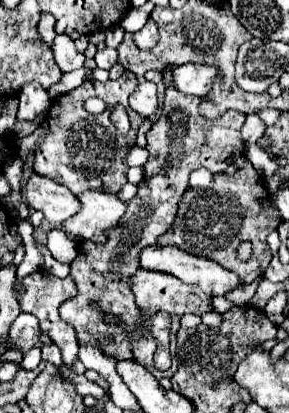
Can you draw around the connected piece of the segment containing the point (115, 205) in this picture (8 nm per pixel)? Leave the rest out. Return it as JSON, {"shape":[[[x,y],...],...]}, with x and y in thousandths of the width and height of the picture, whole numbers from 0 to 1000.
{"shape":[[[294,465],[273,475],[287,504],[253,528],[239,528],[218,542],[218,557],[232,557],[253,571],[280,571],[301,581],[322,581],[336,591],[363,586],[370,562],[405,547],[412,528],[433,518],[439,489],[426,489],[405,470],[377,465]]]}

